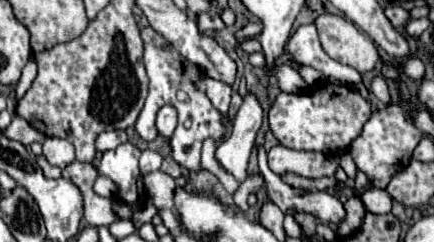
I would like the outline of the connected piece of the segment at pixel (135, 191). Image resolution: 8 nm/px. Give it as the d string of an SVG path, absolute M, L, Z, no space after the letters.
M121 144L113 150L103 152L97 162L97 172L107 176L117 186L117 200L127 204L131 212L137 212L145 204L145 186L139 172L141 150L133 144Z

